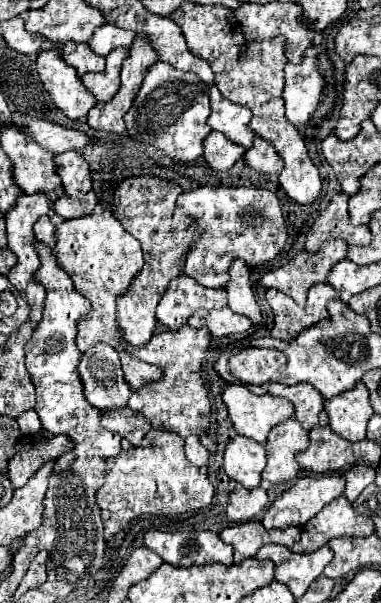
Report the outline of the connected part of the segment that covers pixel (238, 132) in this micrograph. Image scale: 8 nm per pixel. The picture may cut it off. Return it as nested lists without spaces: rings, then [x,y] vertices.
[[[209,86],[209,98],[211,98],[211,116],[207,120],[209,128],[223,132],[235,144],[249,148],[255,136],[247,126],[251,120],[251,112],[245,106],[237,106],[223,98],[215,86]]]

